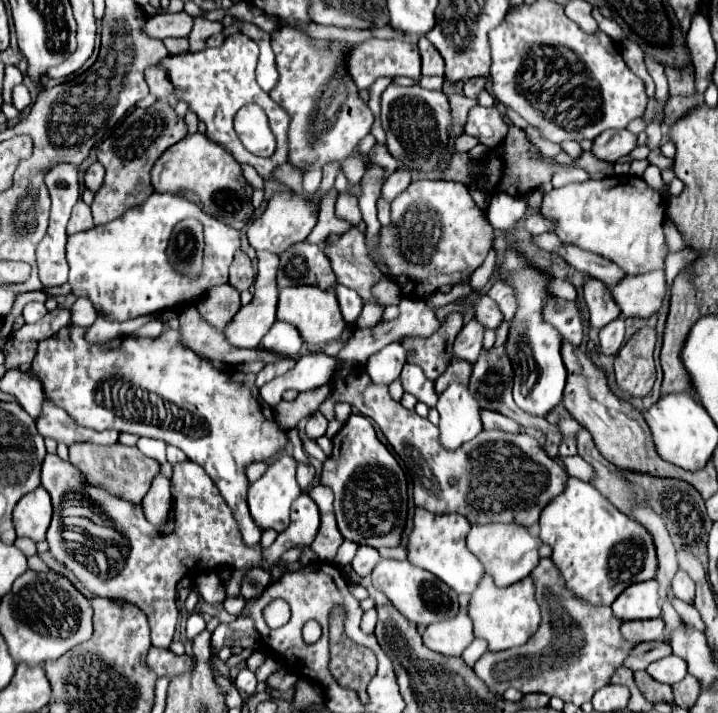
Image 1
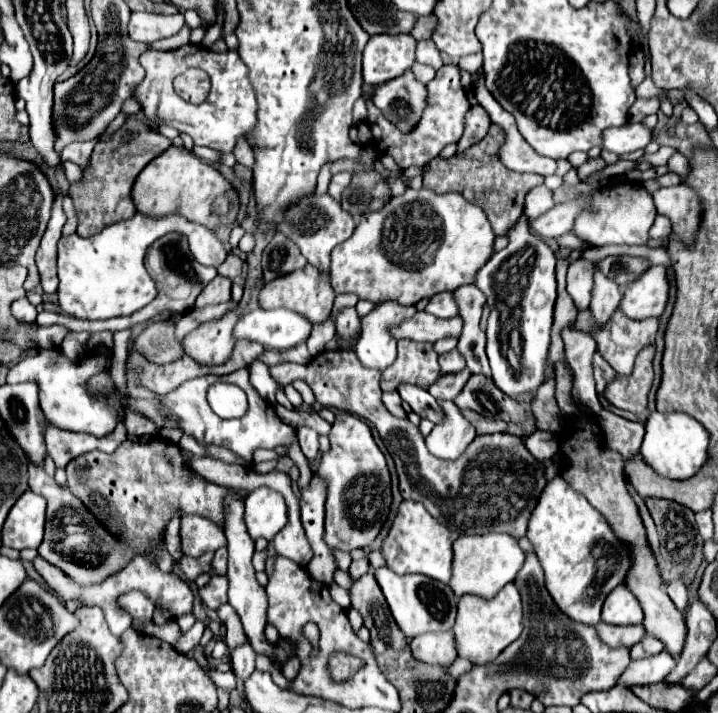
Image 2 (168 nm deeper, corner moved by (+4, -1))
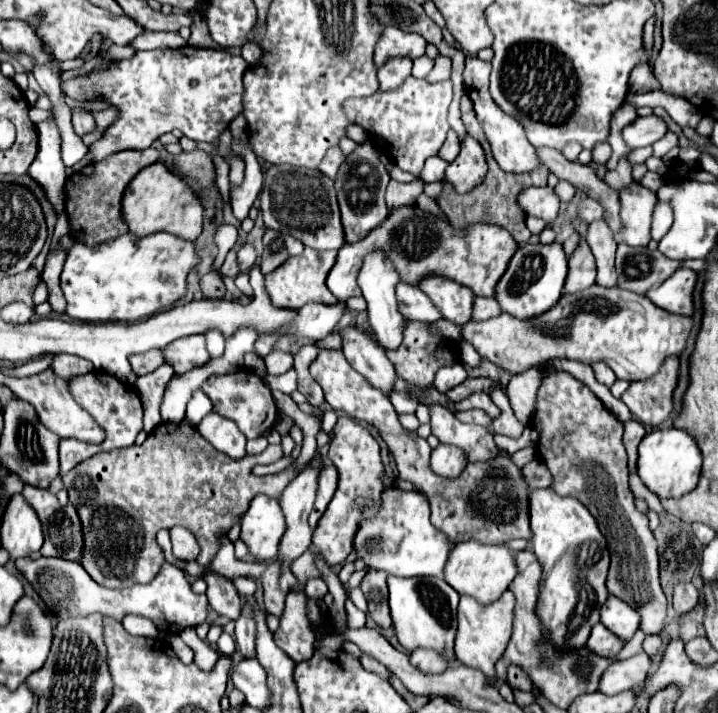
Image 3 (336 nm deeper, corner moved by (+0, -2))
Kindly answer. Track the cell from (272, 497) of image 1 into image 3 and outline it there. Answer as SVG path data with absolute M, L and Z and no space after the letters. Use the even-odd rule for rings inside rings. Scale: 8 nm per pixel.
M256 495L250 509L242 517L240 539L248 545L250 553L258 561L274 559L278 555L280 539L286 531L286 519L278 499L268 495Z

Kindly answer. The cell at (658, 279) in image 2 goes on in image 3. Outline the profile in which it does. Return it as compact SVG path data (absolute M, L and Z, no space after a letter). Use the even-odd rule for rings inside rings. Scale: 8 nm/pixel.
M678 269L670 279L646 291L646 297L668 313L676 315L692 315L692 291L696 285L696 271Z

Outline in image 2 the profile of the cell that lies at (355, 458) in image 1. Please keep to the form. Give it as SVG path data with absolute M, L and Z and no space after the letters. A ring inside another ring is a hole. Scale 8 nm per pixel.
M338 412L336 420L332 424L332 430L328 434L330 438L330 450L322 454L322 460L318 464L318 474L326 478L328 482L328 498L326 498L326 526L324 526L324 542L332 550L350 552L354 548L366 548L372 544L372 540L378 536L388 510L392 502L390 494L390 472L384 460L384 454L376 446L372 432L366 422L362 422L358 416L352 416L348 412Z

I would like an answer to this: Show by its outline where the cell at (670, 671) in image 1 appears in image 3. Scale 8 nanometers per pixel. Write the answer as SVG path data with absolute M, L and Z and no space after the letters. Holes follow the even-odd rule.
M638 653L630 659L612 663L606 669L606 675L602 675L600 691L606 695L614 695L626 689L634 689L648 679L650 671L652 671L652 659L646 653Z

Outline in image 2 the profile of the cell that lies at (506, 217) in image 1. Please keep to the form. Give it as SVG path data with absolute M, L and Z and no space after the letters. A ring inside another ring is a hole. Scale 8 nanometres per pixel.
M520 220L508 232L508 248L496 252L478 272L476 286L486 294L490 306L490 326L486 328L486 354L492 366L494 384L508 396L536 392L544 382L546 354L556 302L556 256L552 248L530 234Z

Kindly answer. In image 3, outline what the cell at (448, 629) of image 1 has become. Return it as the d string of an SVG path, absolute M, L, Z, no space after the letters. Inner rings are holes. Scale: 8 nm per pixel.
M414 649L410 653L410 661L422 671L422 673L442 673L450 667L450 661L436 649Z

